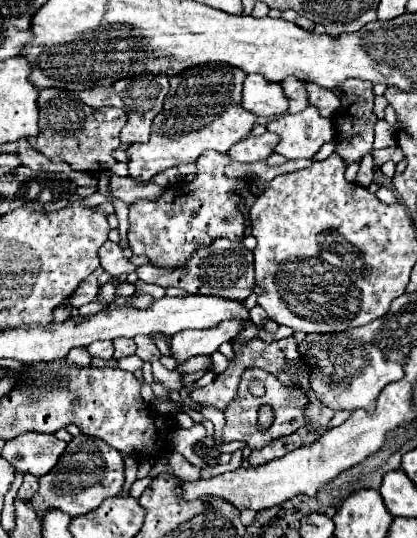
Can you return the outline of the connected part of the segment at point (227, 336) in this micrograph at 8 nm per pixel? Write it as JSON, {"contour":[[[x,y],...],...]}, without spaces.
{"contour":[[[229,318],[213,328],[177,332],[171,338],[171,356],[181,364],[193,354],[215,352],[223,342],[231,342],[245,328],[245,322],[249,322],[249,318]]]}

